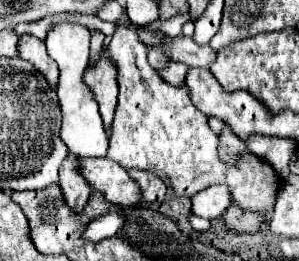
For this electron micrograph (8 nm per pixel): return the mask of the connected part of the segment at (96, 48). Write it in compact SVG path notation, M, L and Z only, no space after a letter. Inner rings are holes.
M92 33L92 43L90 43L90 63L88 63L88 67L94 65L94 61L96 61L98 57L102 57L102 53L104 53L104 35L102 35L102 33Z

